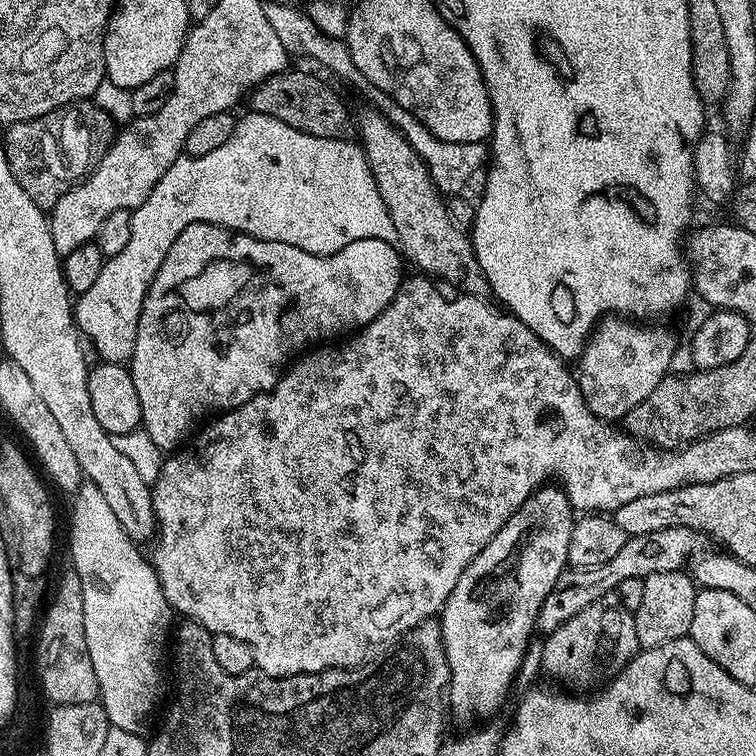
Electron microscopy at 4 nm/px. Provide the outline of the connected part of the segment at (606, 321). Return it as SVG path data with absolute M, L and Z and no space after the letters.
M609 314L596 325L596 329L588 338L588 345L578 358L578 383L580 393L586 402L586 406L599 420L609 422L623 421L634 406L648 398L660 381L671 371L670 364L676 350L676 340L673 334L658 326L633 322L628 318L621 318L615 314Z

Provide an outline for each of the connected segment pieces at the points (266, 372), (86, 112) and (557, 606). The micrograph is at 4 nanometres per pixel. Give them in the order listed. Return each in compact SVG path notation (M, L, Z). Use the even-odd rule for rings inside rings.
M217 224L186 226L186 230L182 230L182 234L178 234L178 238L170 246L162 266L158 266L158 274L154 274L154 282L150 282L138 318L134 350L130 361L134 390L138 390L138 402L142 406L140 422L142 430L148 435L150 442L154 442L154 446L158 446L161 453L164 454L179 449L193 435L194 429L205 418L211 417L213 414L223 414L230 411L231 408L242 406L246 402L250 402L250 398L254 398L260 392L269 392L279 382L285 371L286 365L289 363L288 356L295 357L297 353L309 346L331 341L341 334L351 334L366 327L370 322L374 322L374 318L378 318L378 314L382 314L382 310L386 310L386 306L390 306L390 302L398 294L402 279L400 264L402 265L401 253L391 240L362 238L358 242L350 242L350 246L346 246L329 256L315 256L313 252L298 250L298 246L290 246L286 242L259 240L244 232L219 228Z
M85 98L56 108L33 120L7 125L2 151L10 162L18 186L34 198L38 207L50 210L62 198L66 186L84 179L112 145L114 122L91 99Z
M667 528L654 530L654 534L630 536L622 546L622 550L618 550L618 554L610 558L610 562L602 562L602 566L565 568L558 582L554 582L550 594L546 594L542 610L538 610L537 629L544 634L558 630L562 622L570 622L570 618L586 610L586 606L594 606L594 602L611 597L620 589L622 582L626 582L626 578L638 578L644 581L650 574L666 574L687 569L693 557L709 551L709 548L709 537L689 528Z

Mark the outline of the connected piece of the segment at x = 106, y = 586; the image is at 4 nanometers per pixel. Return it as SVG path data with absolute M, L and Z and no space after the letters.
M87 482L81 483L74 493L72 529L68 532L68 548L72 551L71 567L82 582L82 614L86 626L86 650L94 662L94 674L100 687L99 703L108 715L109 725L127 732L139 733L144 719L156 708L160 696L160 659L164 643L169 643L174 628L174 609L168 604L160 579L147 555L139 552L137 541L122 530L122 522L114 518L102 490Z

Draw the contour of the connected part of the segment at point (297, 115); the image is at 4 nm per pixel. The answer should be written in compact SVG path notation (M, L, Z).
M285 70L263 80L247 97L247 107L258 114L278 118L278 122L286 122L286 126L294 126L294 130L302 130L311 136L331 140L349 139L354 132L354 116L348 113L339 94L326 81L308 72L292 71Z

